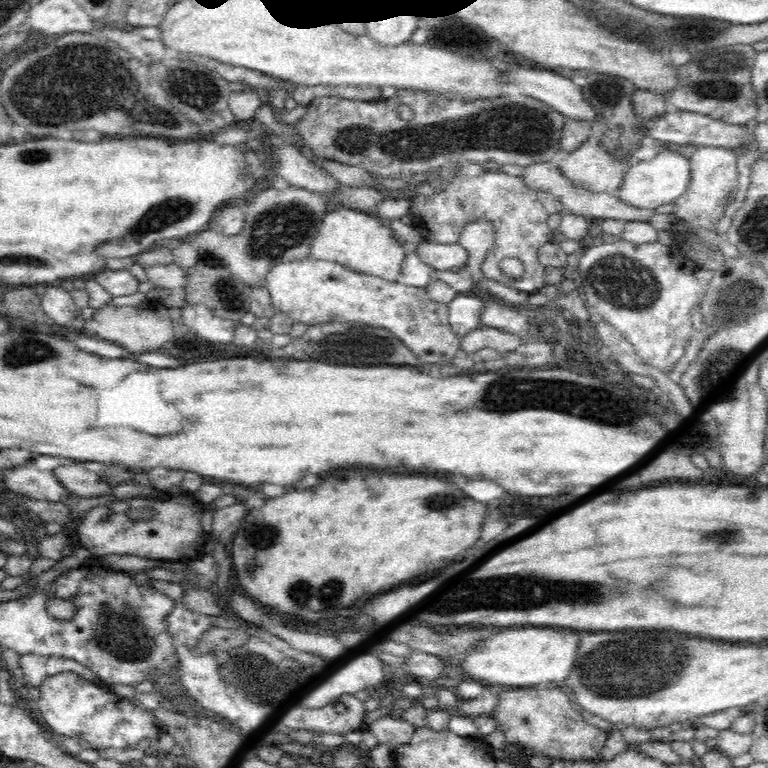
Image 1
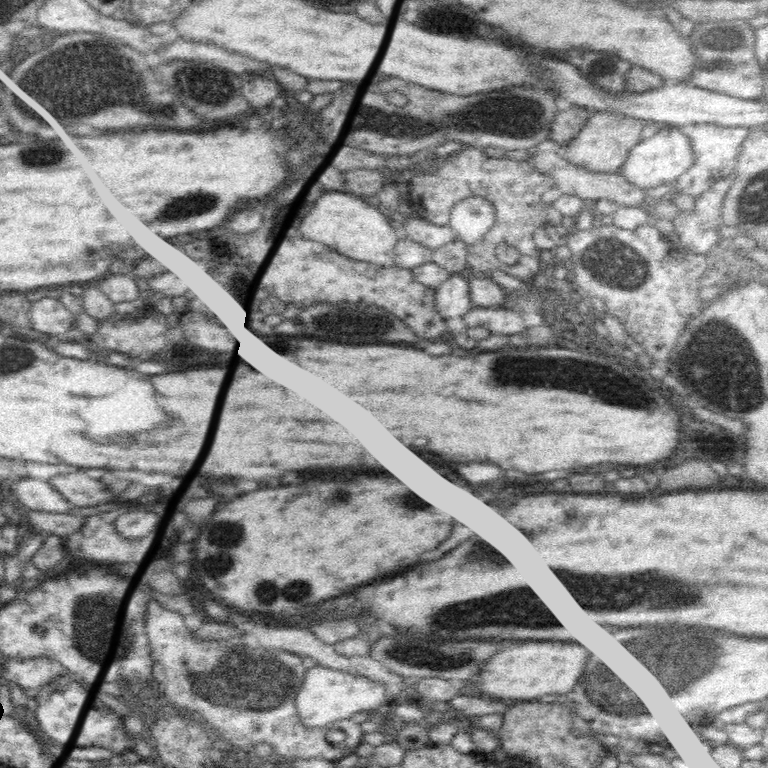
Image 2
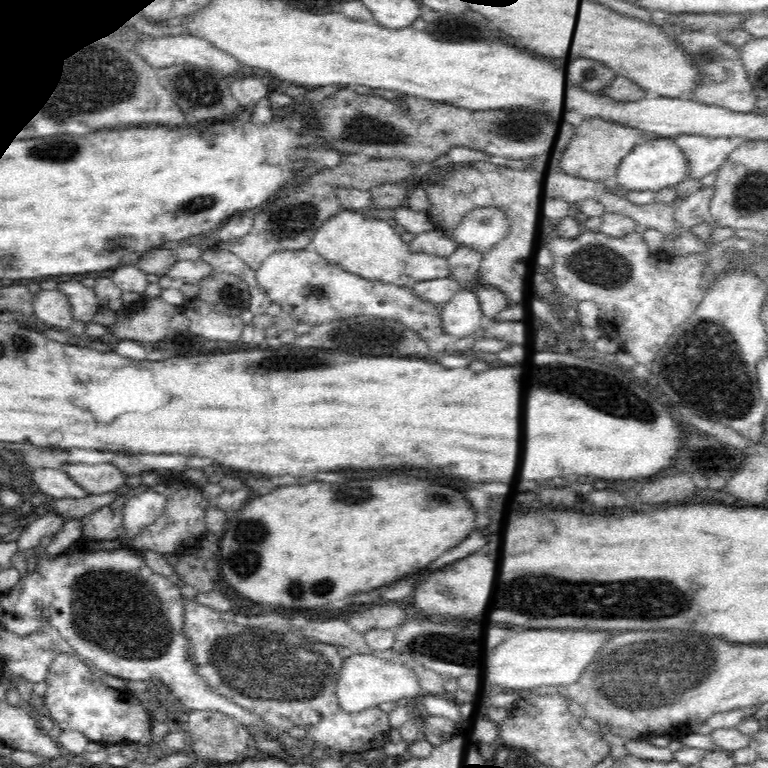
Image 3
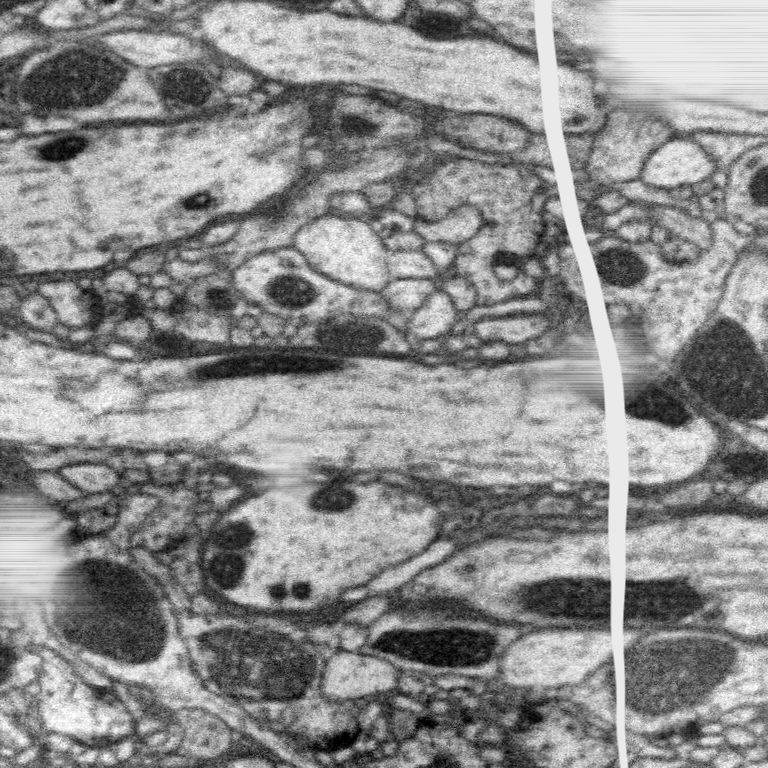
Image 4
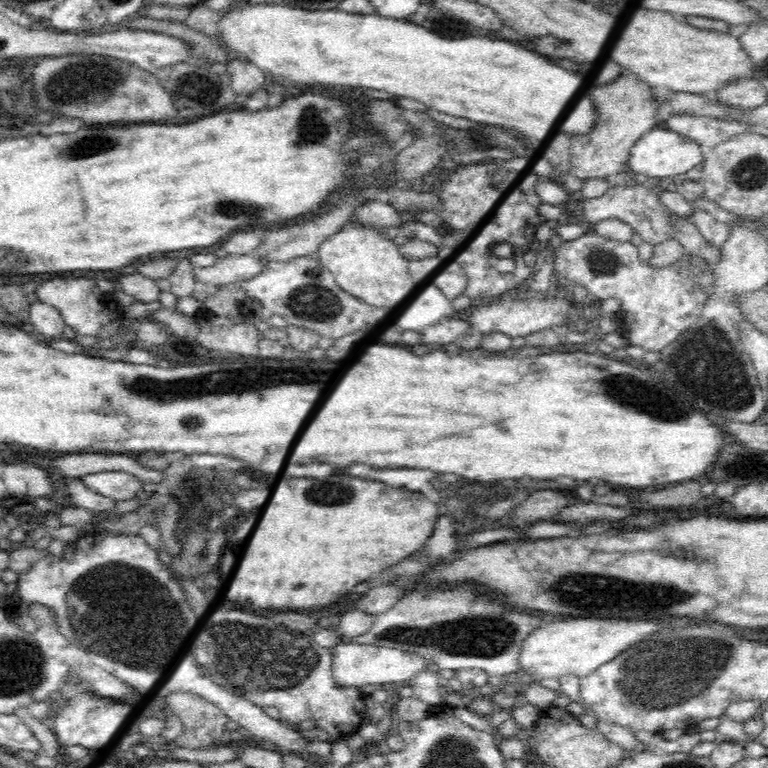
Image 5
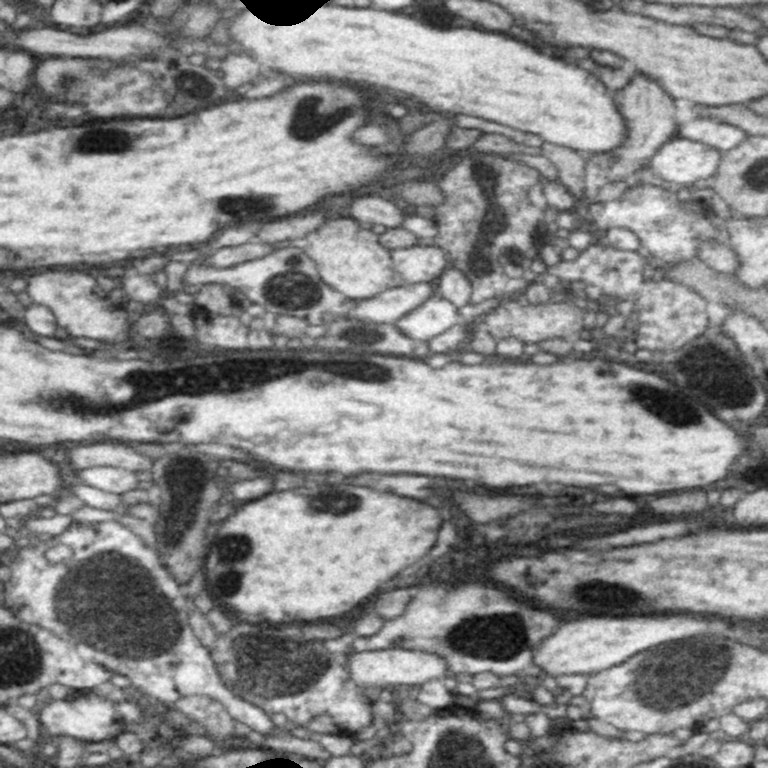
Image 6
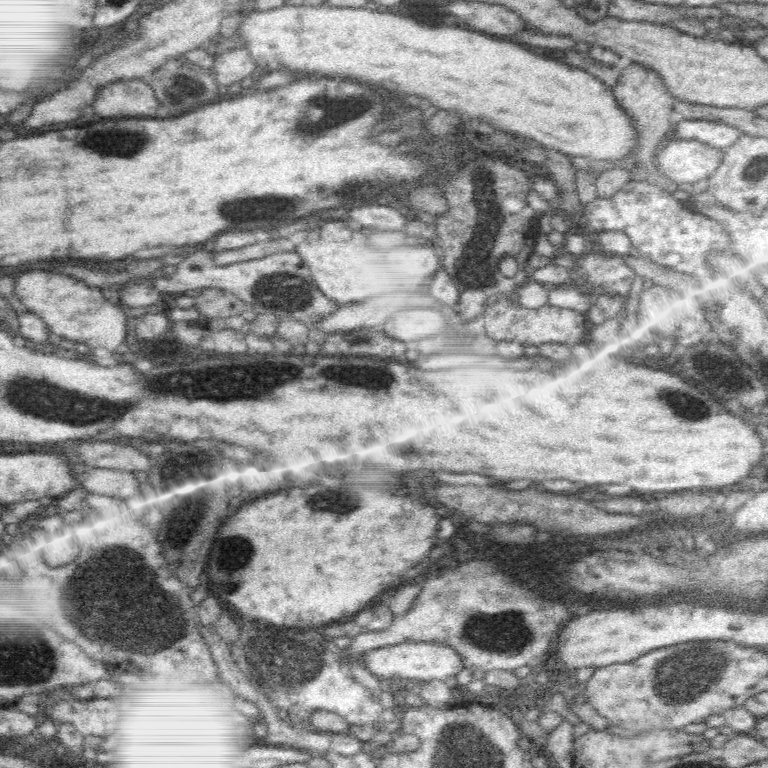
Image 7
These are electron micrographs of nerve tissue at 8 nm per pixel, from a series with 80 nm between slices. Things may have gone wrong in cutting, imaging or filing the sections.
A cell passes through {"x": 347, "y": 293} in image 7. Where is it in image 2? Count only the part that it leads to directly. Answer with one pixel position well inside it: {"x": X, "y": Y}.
{"x": 353, "y": 226}

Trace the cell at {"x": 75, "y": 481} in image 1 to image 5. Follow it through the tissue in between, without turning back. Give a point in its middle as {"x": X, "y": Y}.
{"x": 119, "y": 486}

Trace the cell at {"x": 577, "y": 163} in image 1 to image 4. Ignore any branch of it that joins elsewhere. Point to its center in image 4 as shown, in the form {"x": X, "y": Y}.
{"x": 627, "y": 141}

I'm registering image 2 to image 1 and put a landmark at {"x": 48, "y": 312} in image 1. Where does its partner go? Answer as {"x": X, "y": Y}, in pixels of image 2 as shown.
{"x": 41, "y": 319}

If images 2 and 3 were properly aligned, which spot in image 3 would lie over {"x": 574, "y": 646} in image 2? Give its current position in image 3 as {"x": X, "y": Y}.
{"x": 573, "y": 638}

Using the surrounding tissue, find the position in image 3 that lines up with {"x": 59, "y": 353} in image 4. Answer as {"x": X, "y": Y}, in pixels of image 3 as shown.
{"x": 70, "y": 353}

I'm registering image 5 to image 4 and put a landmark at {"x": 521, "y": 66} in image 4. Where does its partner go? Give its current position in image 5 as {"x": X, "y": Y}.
{"x": 541, "y": 74}

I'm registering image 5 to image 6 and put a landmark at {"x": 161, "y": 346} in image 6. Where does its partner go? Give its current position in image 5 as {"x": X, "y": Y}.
{"x": 169, "y": 352}

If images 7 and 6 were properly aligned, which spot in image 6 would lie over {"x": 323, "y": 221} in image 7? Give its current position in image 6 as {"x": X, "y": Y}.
{"x": 328, "y": 219}

